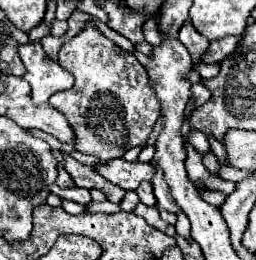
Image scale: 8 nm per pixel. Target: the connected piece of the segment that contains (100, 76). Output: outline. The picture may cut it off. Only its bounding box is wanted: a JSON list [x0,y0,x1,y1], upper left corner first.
[47,22,159,160]

